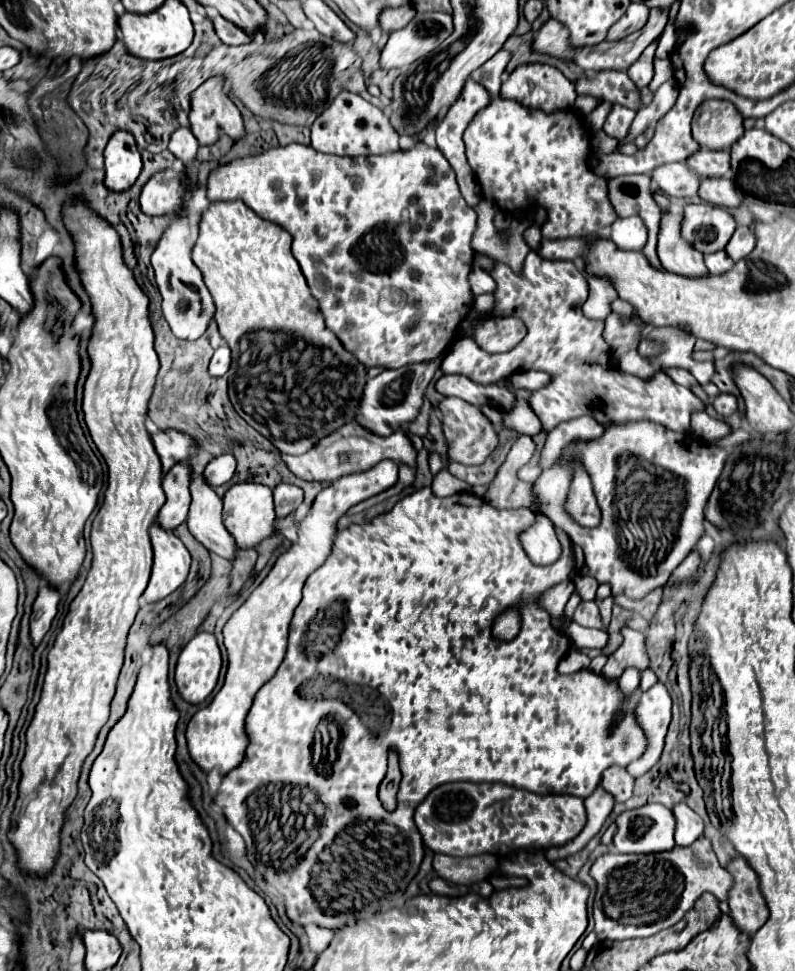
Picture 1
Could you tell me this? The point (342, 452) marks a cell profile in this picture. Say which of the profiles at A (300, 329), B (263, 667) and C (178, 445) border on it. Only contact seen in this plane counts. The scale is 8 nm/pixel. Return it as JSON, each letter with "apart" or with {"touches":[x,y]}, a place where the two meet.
{"A":{"touches":[318,441]},"B":{"touches":[366,469]},"C":"apart"}

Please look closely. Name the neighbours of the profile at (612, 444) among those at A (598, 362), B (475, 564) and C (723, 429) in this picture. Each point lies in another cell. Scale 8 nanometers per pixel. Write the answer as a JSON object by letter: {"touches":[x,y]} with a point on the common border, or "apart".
{"A":{"touches":[653,421]},"B":{"touches":[572,547]},"C":{"touches":[698,440]}}

